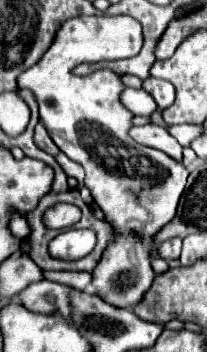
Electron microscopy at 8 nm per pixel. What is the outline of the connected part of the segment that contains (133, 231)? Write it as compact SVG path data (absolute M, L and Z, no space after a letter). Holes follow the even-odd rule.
M78 16L67 20L67 24L59 28L59 34L55 34L53 44L43 54L43 58L37 64L33 64L29 70L21 72L17 79L18 89L29 89L33 92L39 104L41 122L45 124L51 140L61 148L61 152L65 152L71 160L79 162L85 168L85 186L89 188L95 204L103 210L105 222L109 222L115 232L113 244L107 246L99 264L91 272L93 278L91 278L89 290L117 308L133 308L135 304L139 304L139 300L143 300L147 288L151 288L153 278L155 278L155 272L151 268L151 252L155 250L153 236L159 232L159 228L169 224L171 218L175 216L189 172L183 164L163 154L161 150L153 150L131 140L129 128L133 126L131 122L133 112L123 108L123 104L119 102L119 96L125 88L121 82L121 76L117 76L111 70L97 70L87 76L75 76L71 70L79 66L81 62L135 56L141 50L141 46L143 46L141 26L131 16ZM145 158L149 158L151 166L157 170L157 174L153 174L151 178L145 176Z

